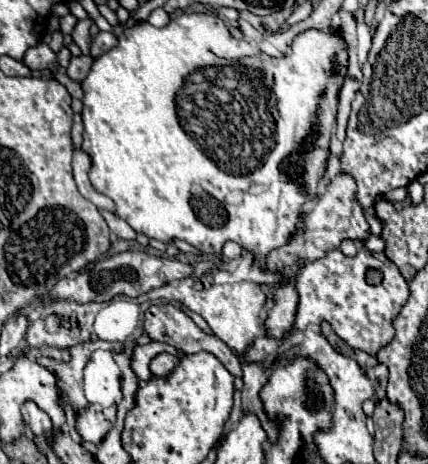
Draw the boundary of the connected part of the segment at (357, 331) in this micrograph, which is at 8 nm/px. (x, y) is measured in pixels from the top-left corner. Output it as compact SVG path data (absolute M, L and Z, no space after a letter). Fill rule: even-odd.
M360 241L360 249L354 257L346 259L346 265L326 265L326 263L306 263L296 279L294 287L298 291L298 309L292 333L300 333L306 329L308 323L328 321L338 337L342 337L350 347L376 355L392 337L392 319L408 299L408 283L396 269L390 265L384 253L374 253L366 249L364 241ZM370 269L380 271L382 281L378 285L366 283L366 273Z

